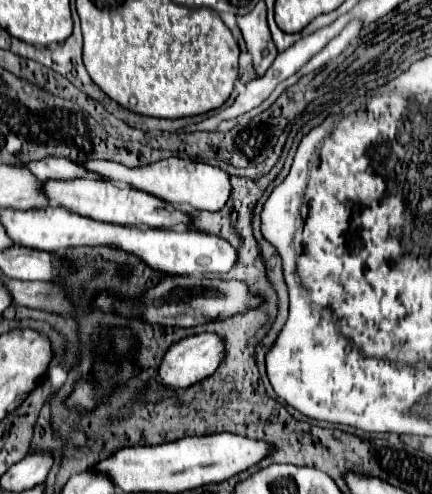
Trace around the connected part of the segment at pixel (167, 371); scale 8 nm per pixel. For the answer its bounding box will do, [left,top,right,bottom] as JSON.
[158,332,226,390]

